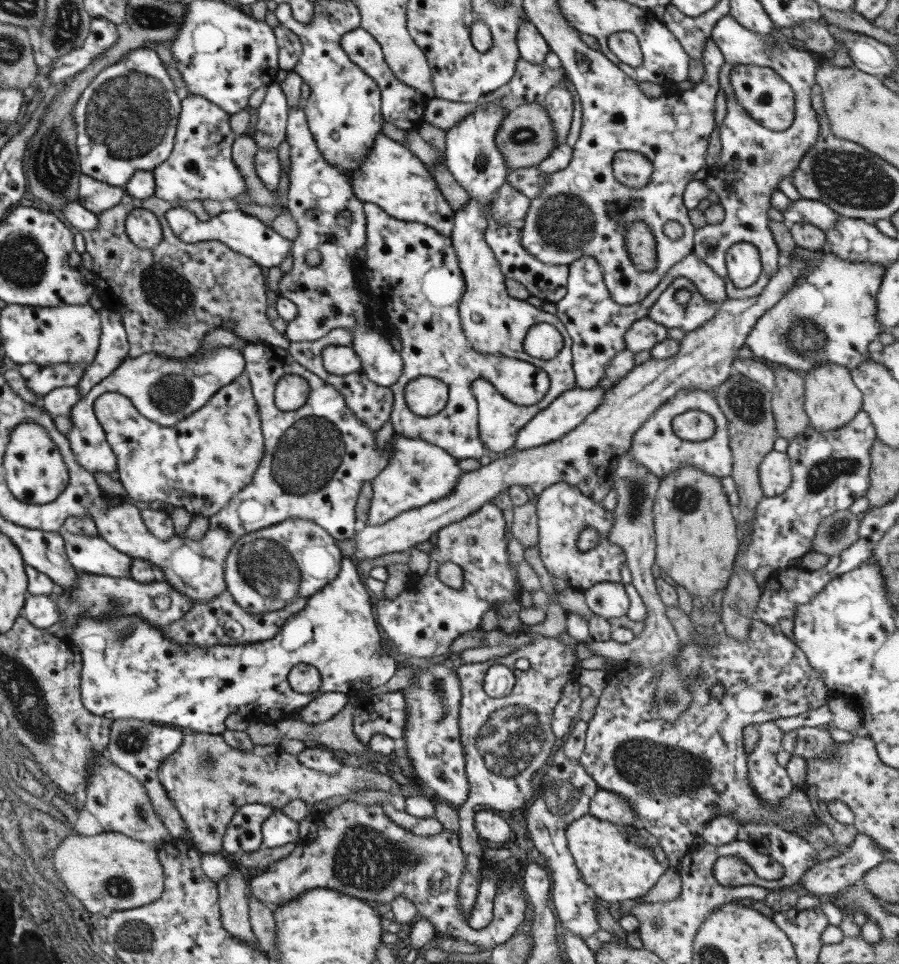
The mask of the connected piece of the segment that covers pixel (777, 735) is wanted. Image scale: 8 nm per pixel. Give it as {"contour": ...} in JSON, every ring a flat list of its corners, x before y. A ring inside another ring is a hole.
{"contour":[[775,722,757,724,757,746,747,754,747,770,749,784,759,794,759,798,777,806,777,800,785,798,793,790,793,782,787,776,787,770,775,762,775,754,781,748,783,732,775,726]]}

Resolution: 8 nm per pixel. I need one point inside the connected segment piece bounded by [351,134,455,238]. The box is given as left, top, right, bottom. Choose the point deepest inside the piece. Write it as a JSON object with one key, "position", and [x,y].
{"position":[391,177]}

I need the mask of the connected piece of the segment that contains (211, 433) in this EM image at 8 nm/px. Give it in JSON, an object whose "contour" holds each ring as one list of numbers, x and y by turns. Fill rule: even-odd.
{"contour":[[243,370,243,374,237,376,231,384,219,388,211,396,211,400,203,404,203,408,179,420,175,426,161,426,147,420,137,412,137,408,131,404,127,396,117,392,105,392,95,400,93,412,105,432,107,444,111,446,117,458,117,470,115,470,119,474,117,482,125,488,129,498,147,504,159,500,171,504,173,508,183,508,193,516,201,516,209,520,219,510,223,510,239,490,251,484,253,474,257,472,257,466,263,460,265,442,261,432,259,406,255,404,247,376,249,374]]}

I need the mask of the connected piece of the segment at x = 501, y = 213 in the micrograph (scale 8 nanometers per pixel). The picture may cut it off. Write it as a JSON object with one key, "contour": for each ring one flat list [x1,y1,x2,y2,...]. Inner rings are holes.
{"contour":[[503,184,493,198,491,214,499,222,521,222,529,210,531,200,519,192,515,192,509,184]]}

